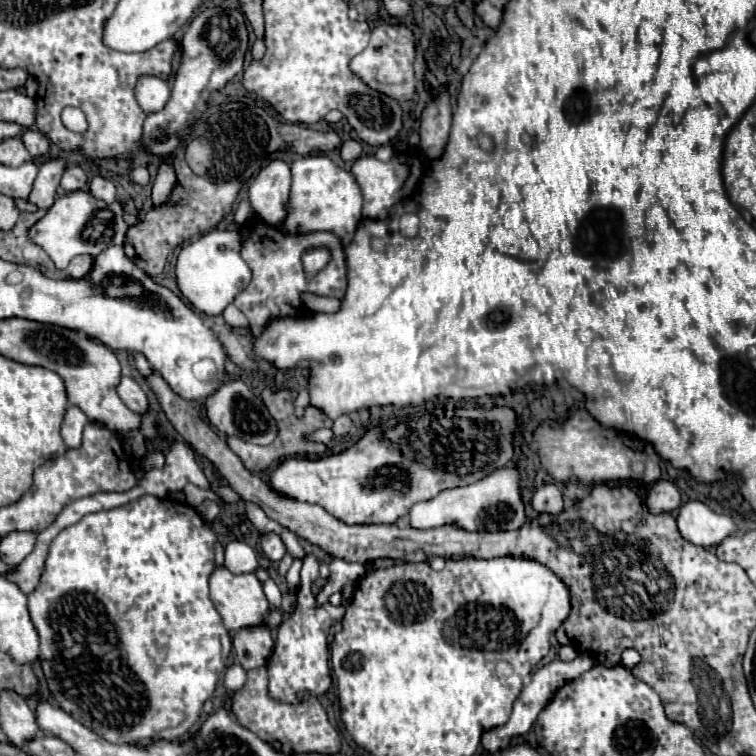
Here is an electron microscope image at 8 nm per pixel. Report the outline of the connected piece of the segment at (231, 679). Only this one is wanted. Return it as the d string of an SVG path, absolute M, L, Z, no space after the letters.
M239 664L229 666L229 670L225 674L225 686L227 686L227 690L237 692L245 682L247 682L247 672Z

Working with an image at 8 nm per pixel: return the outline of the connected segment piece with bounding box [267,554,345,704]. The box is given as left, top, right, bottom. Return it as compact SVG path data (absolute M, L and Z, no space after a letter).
M307 554L303 558L303 568L300 573L300 586L297 592L297 604L293 612L281 622L277 628L277 640L273 654L267 662L267 674L269 674L269 696L277 702L285 704L299 704L301 698L297 698L301 692L309 692L313 696L321 696L331 688L331 670L329 670L329 630L337 620L343 620L345 616L345 606L331 606L331 604L317 604L313 592L311 592L312 583L319 577L319 558L315 554Z

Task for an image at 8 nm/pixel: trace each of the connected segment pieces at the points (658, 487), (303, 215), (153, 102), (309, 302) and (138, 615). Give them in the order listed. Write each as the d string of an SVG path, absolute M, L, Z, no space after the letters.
M659 480L655 482L655 486L649 492L647 498L647 506L651 506L651 510L657 512L671 512L681 504L681 492L673 482L667 480Z
M303 156L291 164L293 184L291 184L291 214L285 218L287 230L295 230L295 226L307 226L307 230L331 230L339 234L343 246L351 242L355 228L361 216L363 196L355 176L343 168L339 168L331 158L319 156Z
M141 76L135 84L135 98L143 112L161 110L169 98L169 86L157 76Z
M303 292L301 302L303 302L303 306L307 306L307 310L313 310L313 312L335 312L341 306L341 302L337 298L315 296L311 292Z
M149 494L137 498L129 504L123 504L119 508L87 514L77 524L59 532L59 536L51 542L41 582L39 582L37 590L29 594L29 612L31 612L31 620L39 632L39 638L41 638L39 660L41 660L41 668L45 672L47 686L63 710L67 710L77 720L87 720L89 728L95 734L107 738L113 744L135 744L135 746L143 746L143 748L153 744L155 740L171 740L173 742L173 740L181 738L199 720L199 712L203 708L203 702L213 696L215 686L217 686L221 674L225 672L225 662L231 652L231 636L229 636L227 628L223 626L221 616L215 610L213 602L209 600L207 580L215 568L215 554L213 554L215 542L217 542L217 536L205 524L205 520L195 512L195 508L191 508L185 502L177 502L177 500L173 502L169 498L157 498L157 496L149 496Z

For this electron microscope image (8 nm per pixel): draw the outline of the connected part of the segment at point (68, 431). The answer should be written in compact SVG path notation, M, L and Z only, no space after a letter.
M69 406L65 412L65 420L61 426L61 436L67 444L67 448L77 448L81 442L81 432L83 426L87 424L87 416L77 408L77 406Z

